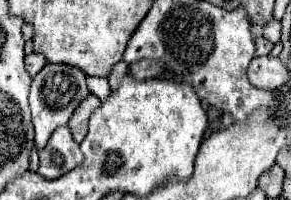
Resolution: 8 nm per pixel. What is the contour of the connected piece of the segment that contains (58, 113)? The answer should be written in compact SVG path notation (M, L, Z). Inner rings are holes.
M45 65L39 75L33 77L31 93L29 93L29 107L35 127L35 147L43 149L53 135L53 131L61 125L67 125L77 105L83 101L83 97L89 95L89 89L85 85L83 73L79 69L71 69L69 65Z

